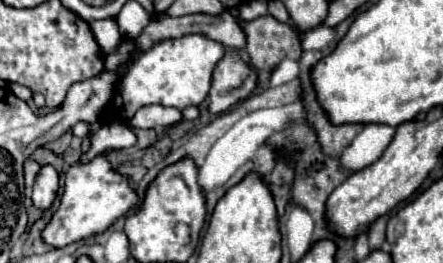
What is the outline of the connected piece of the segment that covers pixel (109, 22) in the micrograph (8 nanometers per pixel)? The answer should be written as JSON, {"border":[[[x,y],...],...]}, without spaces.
{"border":[[[114,17],[110,19],[98,19],[98,21],[90,21],[90,29],[96,37],[96,43],[100,45],[100,49],[108,55],[108,53],[114,53],[120,43],[124,41],[124,35],[116,23]]]}

